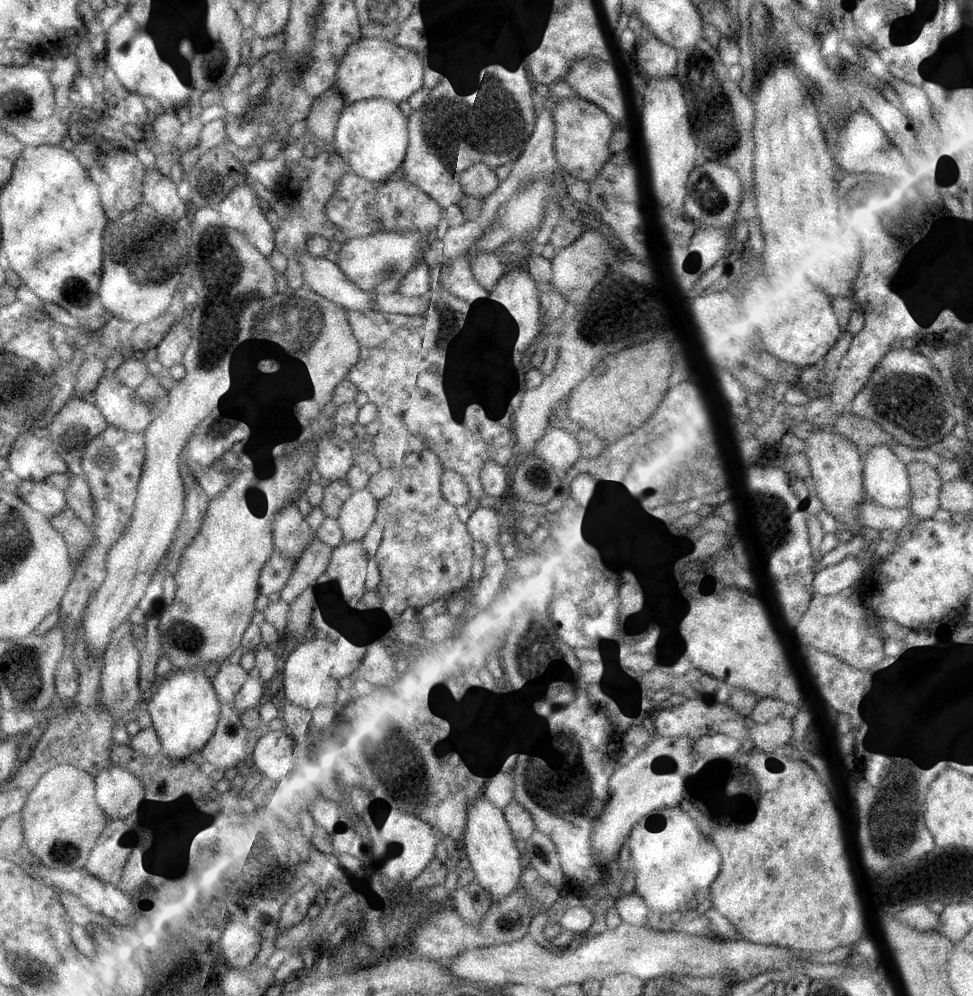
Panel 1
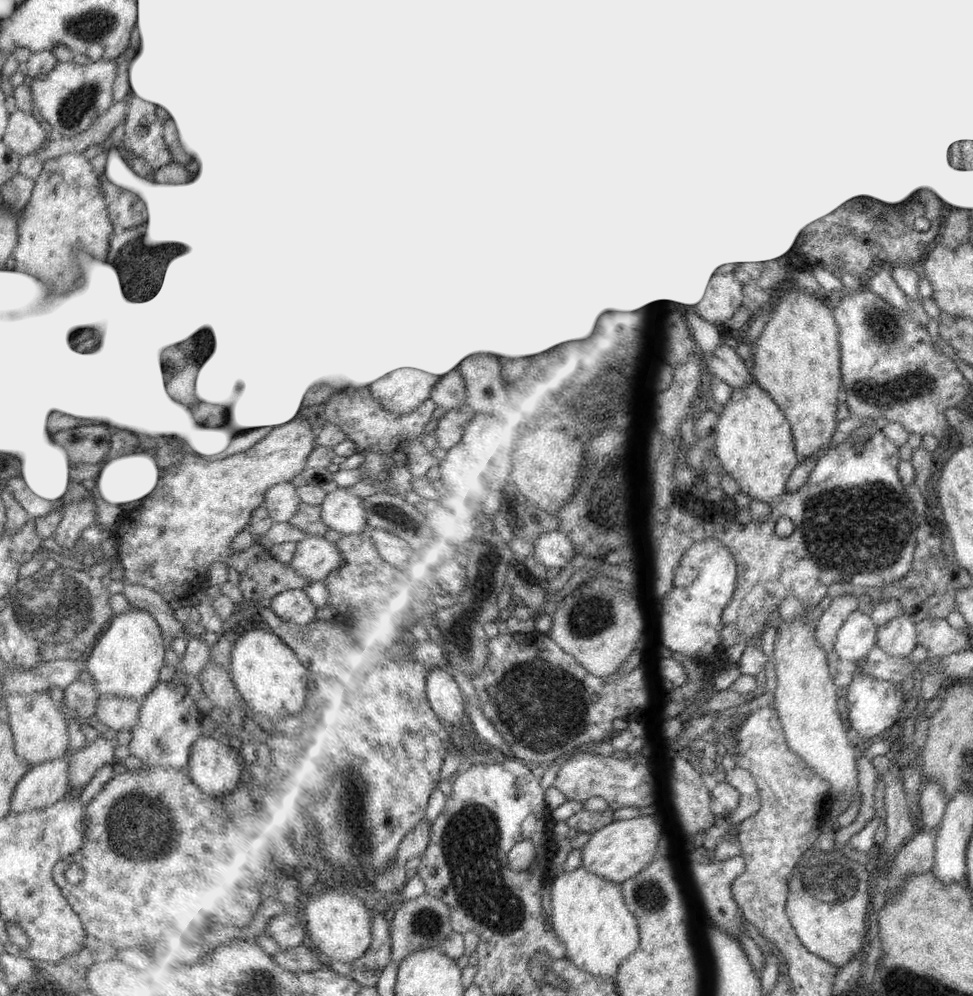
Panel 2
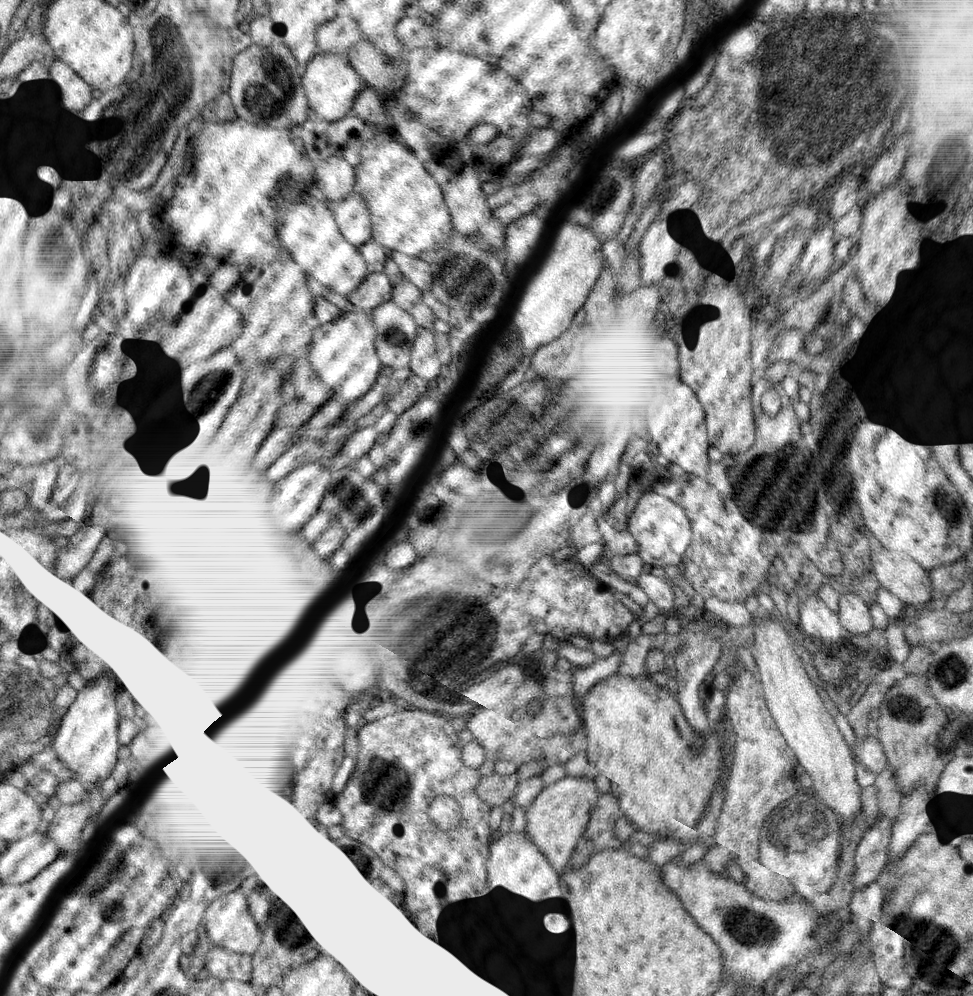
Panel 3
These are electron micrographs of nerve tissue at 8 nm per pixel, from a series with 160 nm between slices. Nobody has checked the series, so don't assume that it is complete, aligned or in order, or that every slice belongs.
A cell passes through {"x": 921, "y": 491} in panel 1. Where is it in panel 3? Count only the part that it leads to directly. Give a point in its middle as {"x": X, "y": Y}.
{"x": 853, "y": 615}

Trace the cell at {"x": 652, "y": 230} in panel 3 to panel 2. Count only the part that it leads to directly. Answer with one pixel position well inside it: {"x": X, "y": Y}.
{"x": 715, "y": 297}

